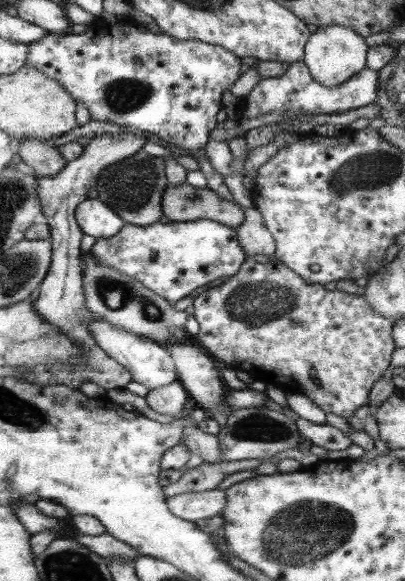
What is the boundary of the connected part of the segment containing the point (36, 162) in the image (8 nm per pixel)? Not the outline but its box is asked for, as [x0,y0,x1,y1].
[17,138,67,177]

